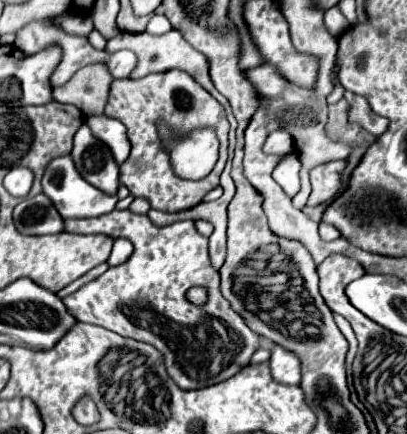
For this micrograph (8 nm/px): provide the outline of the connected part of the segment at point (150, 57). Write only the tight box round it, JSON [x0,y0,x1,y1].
[106,30,236,154]

